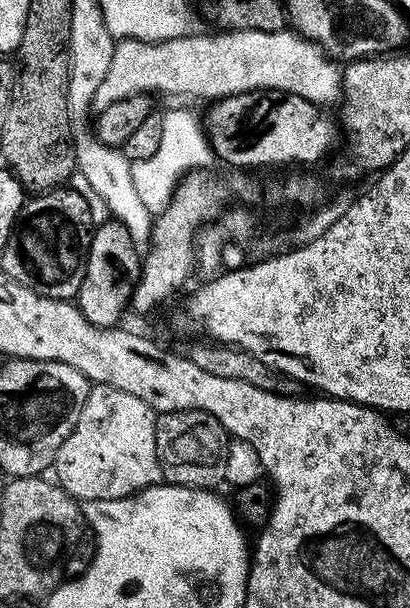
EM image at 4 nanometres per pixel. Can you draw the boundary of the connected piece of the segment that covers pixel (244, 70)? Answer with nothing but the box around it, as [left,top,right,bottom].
[92,30,341,113]

